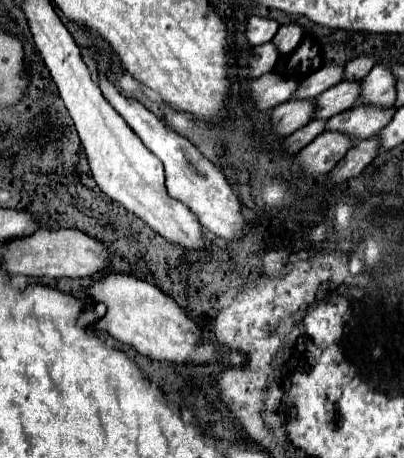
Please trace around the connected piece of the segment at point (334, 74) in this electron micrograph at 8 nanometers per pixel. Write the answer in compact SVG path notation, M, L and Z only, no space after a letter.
M324 65L318 71L310 73L308 77L304 77L298 85L298 93L294 93L292 99L298 97L310 97L316 99L322 91L330 89L332 85L340 83L344 77L344 67L342 65Z

